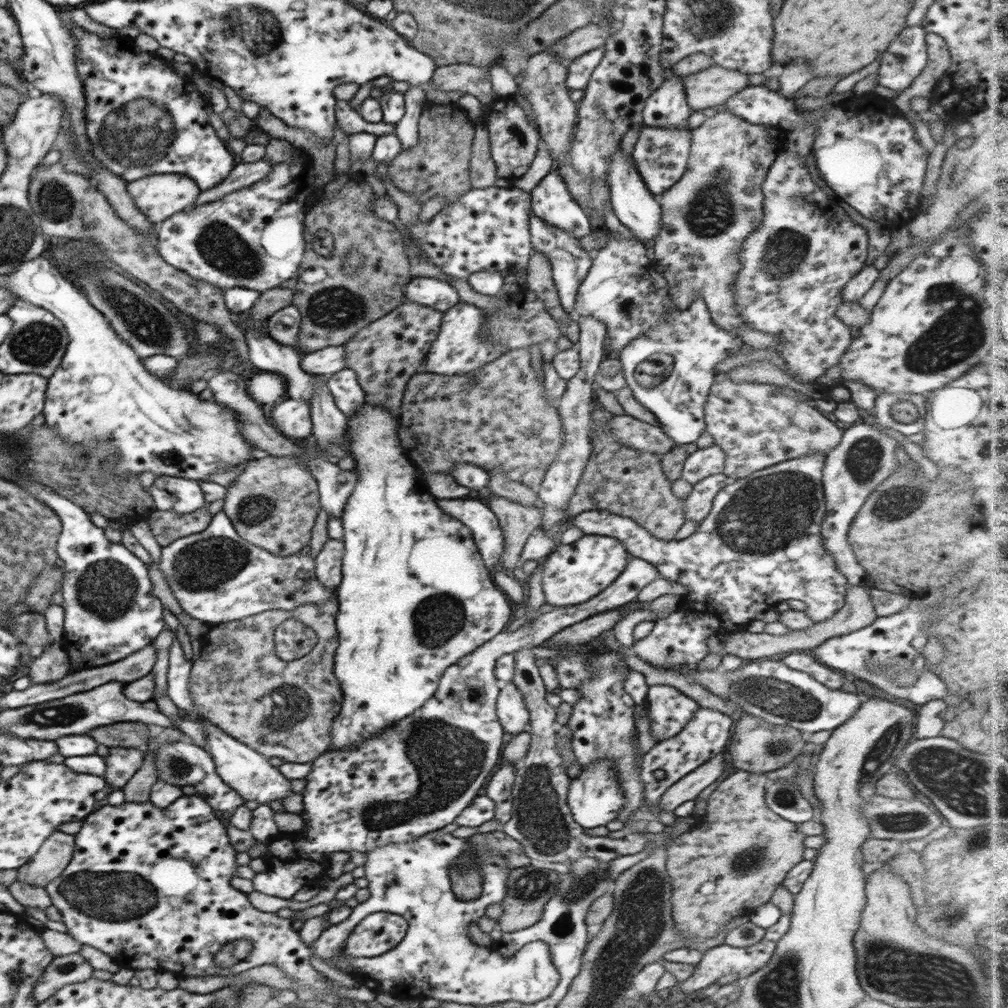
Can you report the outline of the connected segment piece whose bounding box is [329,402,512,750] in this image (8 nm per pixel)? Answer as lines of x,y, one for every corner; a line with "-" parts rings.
363,402
360,411
356,411
352,416
347,416
346,420
345,433
348,434
346,436
348,438
348,450
356,462
354,470
358,475
358,481
356,481
354,491
352,491
340,518
343,524
344,557
341,583
337,586
336,596
339,609
335,623
339,643
333,658
335,666
333,671
338,679
339,687
343,691
343,703
340,712
331,724
329,750
346,748
351,744
364,742
364,738
372,738
380,734
385,728
391,727
406,716
410,716
422,704
432,699
439,688
439,682
444,671
449,666
456,664
463,656
470,655
479,646
504,631
510,616
512,616
512,608
510,608
506,595
495,584
490,571
484,565
482,556
478,553
472,531
459,520
456,520
454,516
450,516
439,509
435,498
428,492
426,474
409,459
406,448
402,446
400,428
400,416
396,417
387,408
375,406
375,404
369,402

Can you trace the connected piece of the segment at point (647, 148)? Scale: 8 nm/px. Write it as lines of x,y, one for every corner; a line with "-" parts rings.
644,126
639,133
631,157
648,190
655,196
659,196
676,184
686,172
690,149
691,129
688,126
680,129

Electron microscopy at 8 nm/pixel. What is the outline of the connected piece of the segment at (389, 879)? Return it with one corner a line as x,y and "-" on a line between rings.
438,829
421,836
418,840
412,840
412,842
389,844
366,851
366,863
363,866
366,880
368,880
367,889
370,891
370,897
364,903
357,904
347,920
334,926
327,925
320,938
313,942
314,955
320,957
324,963
330,963
342,951
344,941
348,939
352,930
366,916
378,912
388,912
402,916
407,921
408,930
401,943
392,948
392,951
384,952
384,955
380,957
352,960
350,978
351,981
357,981
359,986
369,987
376,994
387,992
405,1000
423,1001
425,998
436,998
441,1002
480,1007
496,1003
530,1006
548,998
558,987
560,974
553,966
548,946
544,942
526,944
512,957
502,957
494,947
477,946
469,938
468,929
472,924
477,924
482,916
485,916
488,906
504,901
504,897
507,896
506,881
511,869
499,852
498,855
494,853
492,856
486,856
484,853
481,856
476,856
472,852
475,865
480,867
481,874
483,874
483,882
474,899
460,901
453,894
450,877
453,873
454,860
463,856
467,850
469,850
467,839
456,838
452,833
442,832
441,829

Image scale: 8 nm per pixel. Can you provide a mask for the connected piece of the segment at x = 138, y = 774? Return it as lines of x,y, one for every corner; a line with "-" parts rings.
166,727
162,732
149,739
145,746
145,758
134,773
134,776
120,789
128,802
146,802
149,800
152,785
157,781
157,752
156,749
165,742
186,741
190,738
185,733

